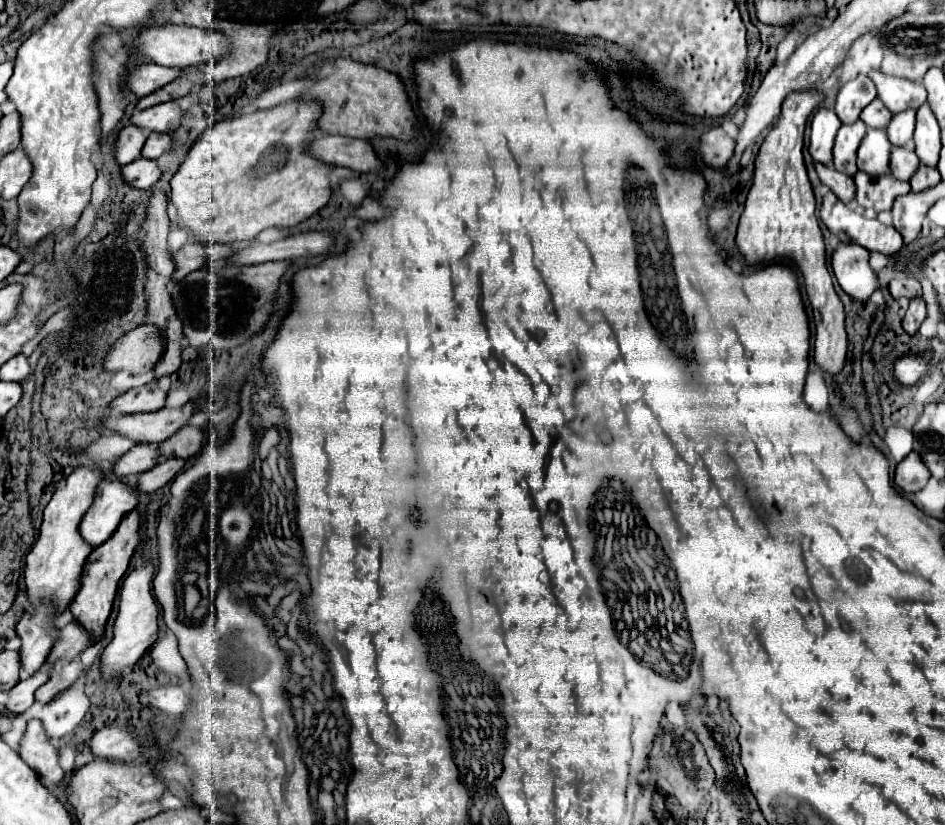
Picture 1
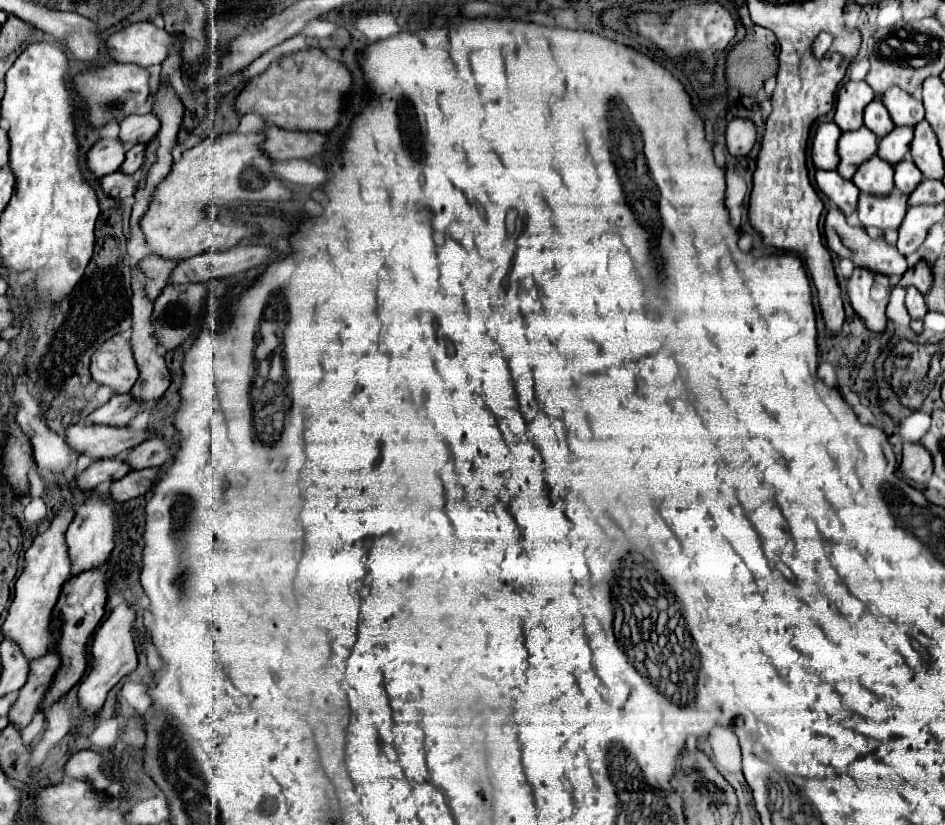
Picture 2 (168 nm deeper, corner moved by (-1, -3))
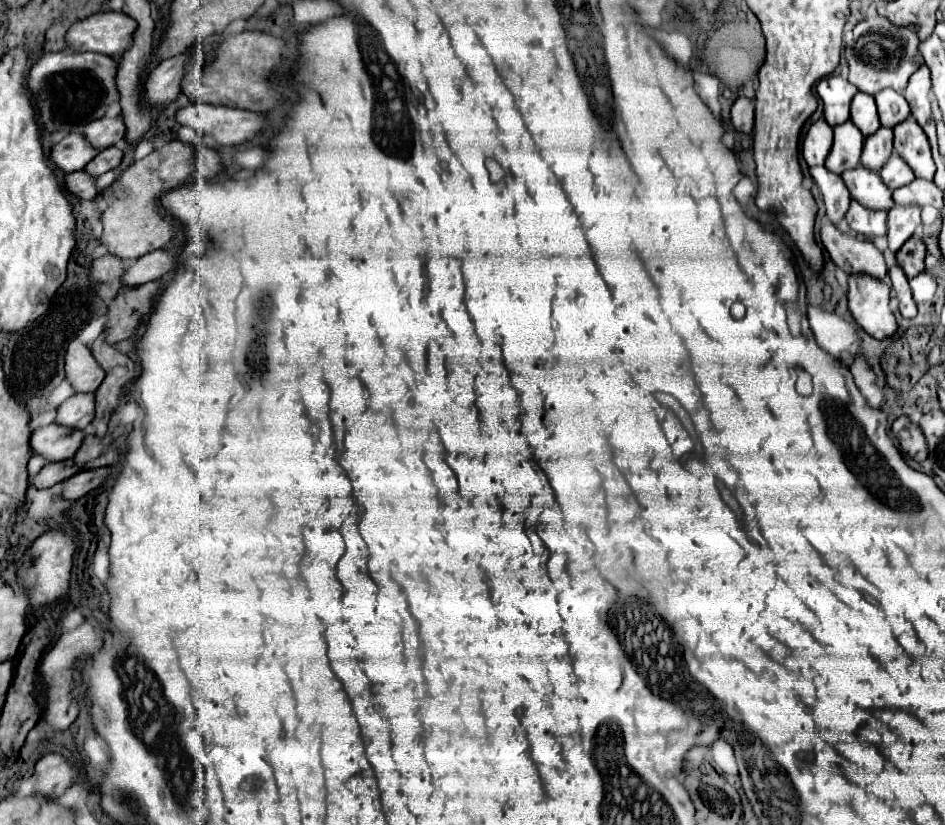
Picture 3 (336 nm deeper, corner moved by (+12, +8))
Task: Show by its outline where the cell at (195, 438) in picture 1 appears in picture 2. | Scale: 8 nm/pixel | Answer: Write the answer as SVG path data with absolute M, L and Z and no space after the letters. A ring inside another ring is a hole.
M147 438L139 446L131 448L125 456L125 462L129 462L131 470L143 470L143 468L161 468L171 458L171 448L161 438Z

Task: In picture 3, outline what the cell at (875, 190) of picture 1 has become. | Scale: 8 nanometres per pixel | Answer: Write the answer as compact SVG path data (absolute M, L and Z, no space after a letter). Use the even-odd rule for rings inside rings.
M852 199L846 219L850 229L860 235L874 235L874 237L886 235L886 211L866 209L856 199Z

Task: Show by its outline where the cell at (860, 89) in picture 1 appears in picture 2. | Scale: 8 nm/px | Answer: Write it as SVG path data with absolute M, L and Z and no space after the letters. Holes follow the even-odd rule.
M847 82L837 92L835 124L843 130L857 130L863 126L863 110L875 98L873 90L865 82Z

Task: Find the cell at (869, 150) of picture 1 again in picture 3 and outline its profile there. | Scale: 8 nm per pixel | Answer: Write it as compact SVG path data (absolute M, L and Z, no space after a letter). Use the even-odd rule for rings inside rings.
M858 165L854 169L848 169L842 173L842 179L846 187L850 189L850 195L860 201L868 209L884 209L888 211L894 207L894 201L890 199L892 191L884 185L880 175L864 165Z

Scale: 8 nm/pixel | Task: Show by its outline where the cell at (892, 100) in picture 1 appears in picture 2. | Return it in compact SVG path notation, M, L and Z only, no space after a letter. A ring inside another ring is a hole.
M893 86L889 88L883 96L881 102L885 104L885 108L891 114L891 120L895 126L917 126L923 116L925 116L925 108L923 102L907 92L903 92L901 88Z

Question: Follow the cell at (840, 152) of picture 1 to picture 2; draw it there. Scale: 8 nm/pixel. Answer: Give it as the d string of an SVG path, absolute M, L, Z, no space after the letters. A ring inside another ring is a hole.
M861 126L853 132L843 132L839 138L839 168L837 172L843 178L851 178L855 170L867 162L867 158L873 158L877 152L877 136L867 128Z

